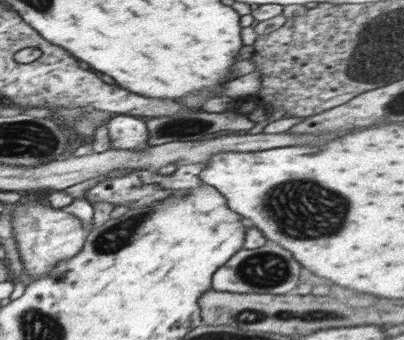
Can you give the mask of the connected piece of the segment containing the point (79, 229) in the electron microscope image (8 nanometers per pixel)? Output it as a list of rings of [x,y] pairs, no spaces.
[[[26,201],[18,205],[14,211],[14,218],[10,222],[13,226],[15,242],[17,242],[19,258],[21,259],[27,274],[38,278],[61,260],[71,259],[76,256],[84,246],[89,231],[82,227],[82,223],[77,217],[70,213],[56,209],[49,204]]]

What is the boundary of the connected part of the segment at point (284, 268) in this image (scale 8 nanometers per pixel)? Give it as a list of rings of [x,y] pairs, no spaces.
[[[267,240],[255,249],[240,249],[226,265],[220,266],[212,275],[211,288],[220,292],[236,294],[274,294],[285,295],[300,280],[300,263],[292,253],[279,244]]]

